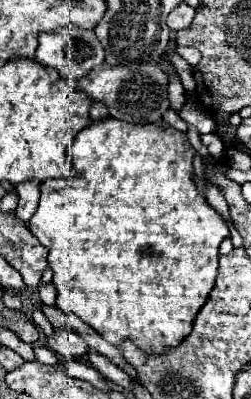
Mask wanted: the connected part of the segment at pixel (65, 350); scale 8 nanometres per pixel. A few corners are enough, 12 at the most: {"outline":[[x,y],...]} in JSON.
{"outline":[[54,329],[52,351],[80,357],[90,349],[72,329]]}

